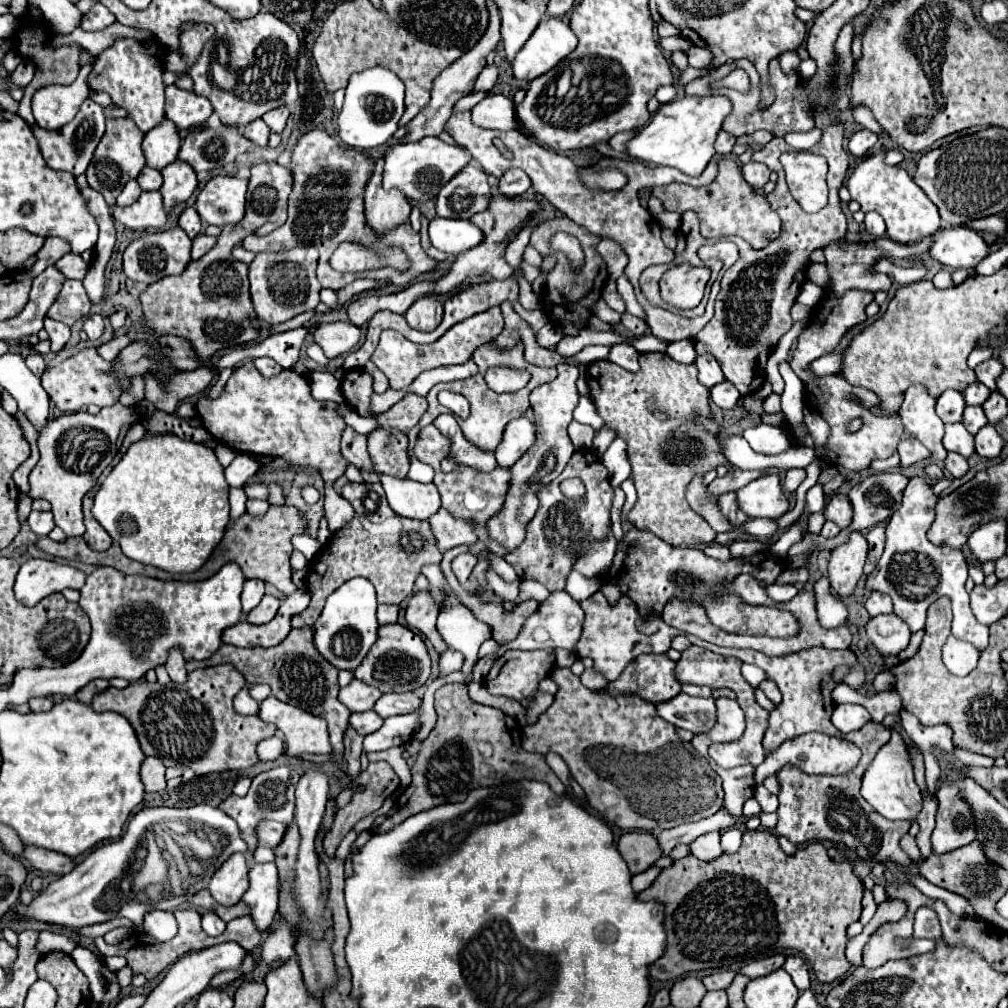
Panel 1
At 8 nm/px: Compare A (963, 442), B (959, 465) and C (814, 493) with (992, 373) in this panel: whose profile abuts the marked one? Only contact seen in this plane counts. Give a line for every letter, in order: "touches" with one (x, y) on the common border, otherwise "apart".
A: apart
B: apart
C: apart

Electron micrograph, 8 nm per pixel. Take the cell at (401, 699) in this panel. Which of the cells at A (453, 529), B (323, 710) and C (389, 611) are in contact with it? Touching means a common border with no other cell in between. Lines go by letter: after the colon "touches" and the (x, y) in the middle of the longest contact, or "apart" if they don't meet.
A: apart
B: apart
C: apart

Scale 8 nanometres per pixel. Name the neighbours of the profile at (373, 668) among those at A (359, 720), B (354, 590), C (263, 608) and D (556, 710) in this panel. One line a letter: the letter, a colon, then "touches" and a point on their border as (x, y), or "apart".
A: apart
B: touches (369, 650)
C: apart
D: apart

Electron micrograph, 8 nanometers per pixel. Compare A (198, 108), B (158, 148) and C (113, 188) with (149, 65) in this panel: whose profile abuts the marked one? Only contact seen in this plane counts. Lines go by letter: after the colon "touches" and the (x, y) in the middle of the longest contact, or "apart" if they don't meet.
A: touches (164, 101)
B: touches (154, 126)
C: touches (136, 124)

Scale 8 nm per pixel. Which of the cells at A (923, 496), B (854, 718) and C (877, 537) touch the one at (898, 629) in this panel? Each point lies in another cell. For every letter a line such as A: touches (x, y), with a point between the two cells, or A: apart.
A: touches (903, 620)
B: apart
C: apart

